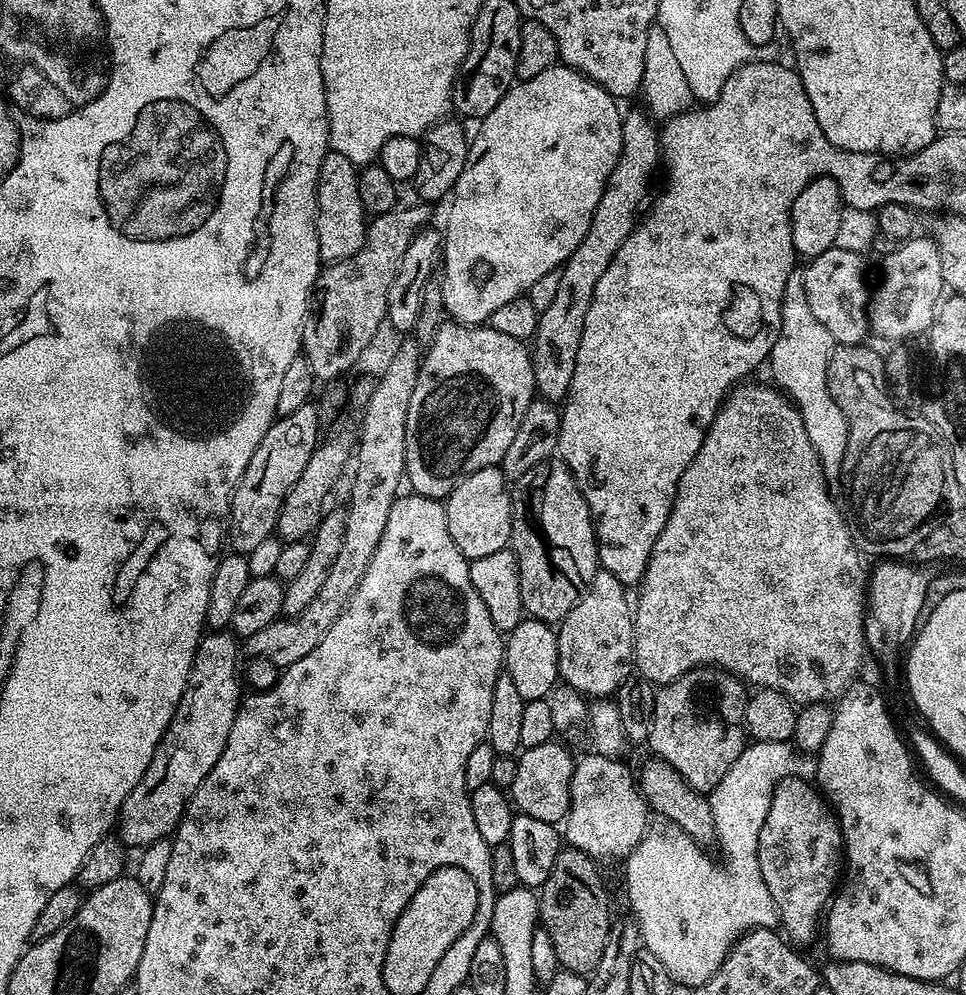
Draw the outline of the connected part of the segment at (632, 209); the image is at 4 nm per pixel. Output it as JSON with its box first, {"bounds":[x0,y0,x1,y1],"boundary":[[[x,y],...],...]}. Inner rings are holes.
{"bounds":[530,110,661,402],"boundary":[[[644,110],[623,113],[620,122],[622,146],[618,162],[604,191],[600,193],[600,201],[586,230],[586,238],[578,242],[578,250],[574,250],[574,254],[570,254],[568,261],[559,269],[560,281],[554,302],[550,302],[550,306],[540,313],[536,333],[530,341],[530,355],[536,391],[549,402],[563,401],[570,390],[570,378],[574,378],[574,362],[578,358],[578,342],[582,338],[582,326],[586,326],[586,310],[590,310],[594,286],[598,286],[598,278],[606,274],[606,266],[610,266],[614,254],[618,254],[622,242],[626,242],[636,227],[636,211],[648,192],[648,179],[655,174],[656,163],[661,163],[658,128],[651,122],[649,113]]]}

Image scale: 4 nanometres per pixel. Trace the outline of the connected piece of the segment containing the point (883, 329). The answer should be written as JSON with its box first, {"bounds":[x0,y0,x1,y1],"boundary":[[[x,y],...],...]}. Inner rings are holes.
{"bounds":[866,236,946,342],"boundary":[[[919,236],[893,247],[896,249],[884,260],[884,277],[866,305],[866,319],[873,337],[904,342],[907,336],[927,333],[932,327],[932,319],[942,299],[940,291],[946,288],[944,257],[935,239]]]}

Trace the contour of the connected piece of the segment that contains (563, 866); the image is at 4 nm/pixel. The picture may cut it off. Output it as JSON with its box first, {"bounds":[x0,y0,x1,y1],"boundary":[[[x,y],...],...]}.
{"bounds":[538,847,614,978],"boundary":[[[561,847],[546,882],[538,889],[538,920],[550,934],[550,942],[554,942],[560,968],[585,978],[591,976],[602,958],[602,950],[606,950],[614,919],[614,913],[608,909],[608,892],[596,865],[597,861],[589,853]]]}

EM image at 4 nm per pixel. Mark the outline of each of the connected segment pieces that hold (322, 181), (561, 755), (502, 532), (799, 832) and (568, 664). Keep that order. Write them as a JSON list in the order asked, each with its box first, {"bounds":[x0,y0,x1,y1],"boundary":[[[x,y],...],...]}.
[{"bounds":[316,150,368,262],"boundary":[[[329,150],[322,158],[316,183],[316,233],[321,261],[335,262],[358,254],[367,237],[368,225],[362,198],[358,194],[357,165],[352,164],[346,154]]]},{"bounds":[510,742,574,825],"boundary":[[[549,742],[542,746],[526,748],[519,753],[516,760],[518,775],[514,777],[514,786],[510,789],[510,800],[523,815],[539,818],[541,822],[559,825],[570,806],[574,756],[571,756],[562,745],[556,743]]]},{"bounds":[444,467,512,562],"boundary":[[[499,467],[483,468],[463,477],[446,497],[444,513],[448,519],[450,538],[454,538],[454,546],[458,546],[469,562],[509,547],[512,498],[509,481],[505,480]]]},{"bounds":[757,778,842,945],"boundary":[[[793,778],[777,784],[770,802],[770,810],[766,814],[765,822],[762,823],[757,858],[764,885],[768,888],[773,902],[776,903],[783,935],[797,945],[806,943],[815,934],[816,915],[820,911],[820,915],[825,911],[842,872],[840,824],[835,818],[833,809],[826,803],[825,797],[807,779]]]},{"bounds":[556,570,634,698],"boundary":[[[598,570],[594,574],[594,578],[589,582],[587,590],[577,600],[576,605],[567,612],[563,620],[559,621],[558,631],[556,634],[556,641],[558,642],[558,666],[560,667],[560,680],[565,685],[573,688],[574,691],[579,692],[584,698],[612,698],[620,690],[620,685],[625,683],[633,675],[634,672],[634,657],[632,655],[632,621],[634,619],[634,608],[630,603],[630,596],[626,593],[626,586],[622,582],[618,582],[618,578],[614,578],[614,574]]]}]

